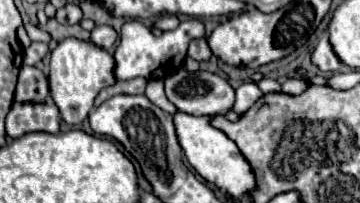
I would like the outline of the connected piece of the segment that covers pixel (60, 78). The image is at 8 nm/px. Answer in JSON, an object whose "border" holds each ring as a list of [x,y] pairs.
{"border":[[[68,37],[62,43],[58,43],[58,47],[52,51],[50,61],[50,95],[66,123],[76,125],[88,117],[100,89],[116,83],[114,67],[114,57],[106,49],[94,45],[92,41]]]}

